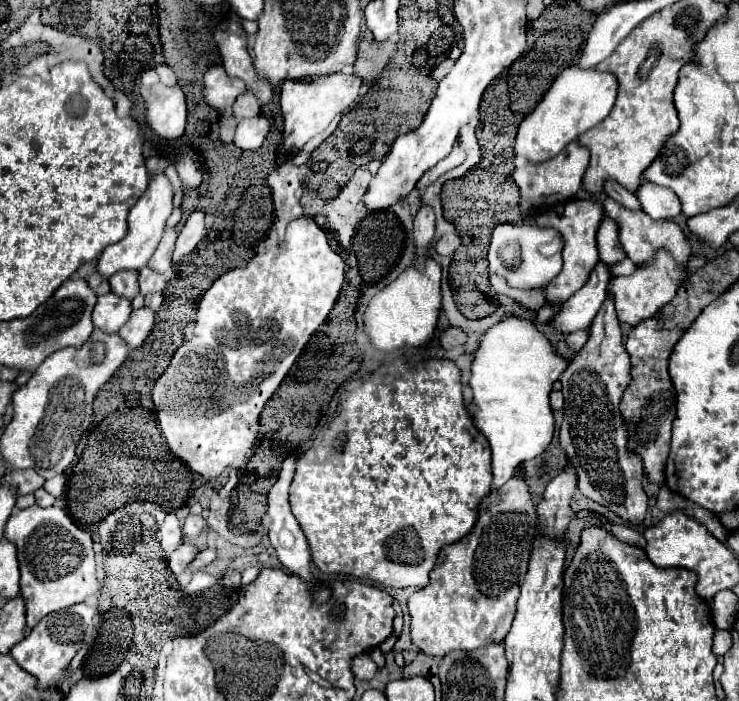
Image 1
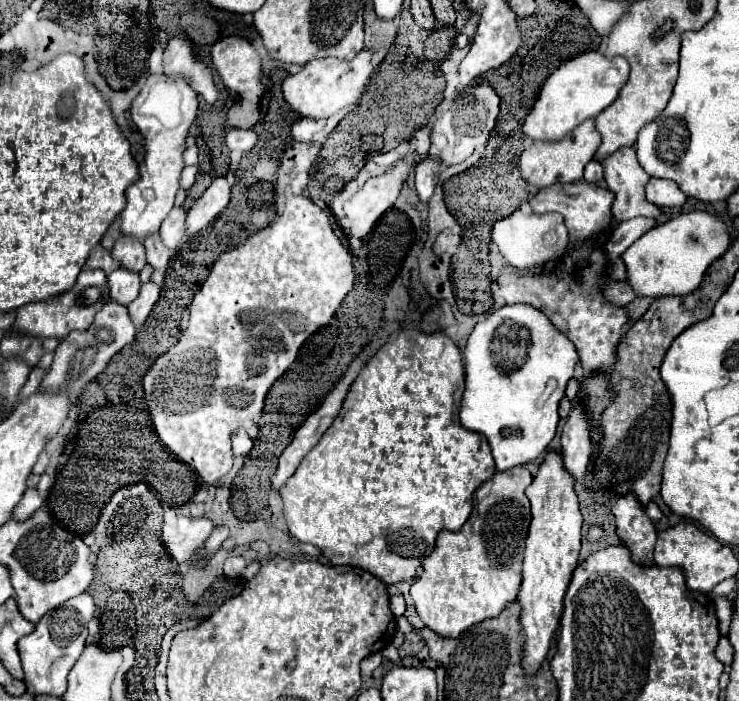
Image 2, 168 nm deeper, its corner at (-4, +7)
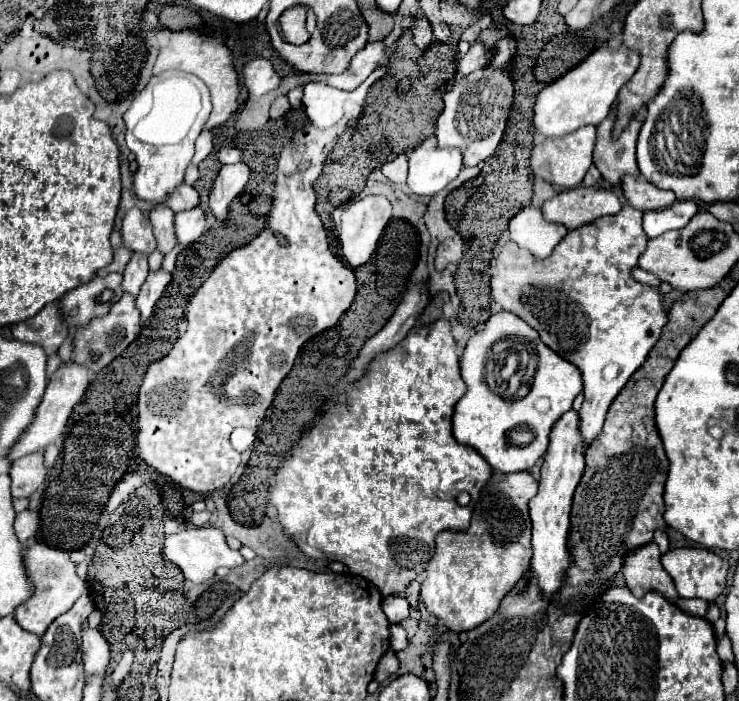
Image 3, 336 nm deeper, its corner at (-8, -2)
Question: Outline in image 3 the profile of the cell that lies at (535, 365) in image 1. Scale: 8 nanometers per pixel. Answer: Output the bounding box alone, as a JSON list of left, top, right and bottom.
[453,311,583,473]

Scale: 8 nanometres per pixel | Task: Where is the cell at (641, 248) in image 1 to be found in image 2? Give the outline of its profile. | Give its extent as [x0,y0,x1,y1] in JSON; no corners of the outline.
[601,148,669,226]

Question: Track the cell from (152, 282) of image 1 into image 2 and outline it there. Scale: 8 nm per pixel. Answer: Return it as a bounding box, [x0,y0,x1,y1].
[143,234,171,270]

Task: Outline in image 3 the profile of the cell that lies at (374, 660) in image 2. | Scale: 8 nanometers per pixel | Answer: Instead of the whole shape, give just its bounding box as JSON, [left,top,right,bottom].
[375,649,399,683]

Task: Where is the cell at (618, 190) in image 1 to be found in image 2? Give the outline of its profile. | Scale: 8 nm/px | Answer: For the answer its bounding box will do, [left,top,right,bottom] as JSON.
[583,160,603,182]

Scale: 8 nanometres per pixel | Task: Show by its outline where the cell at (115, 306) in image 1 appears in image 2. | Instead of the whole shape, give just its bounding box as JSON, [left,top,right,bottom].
[107,268,141,306]

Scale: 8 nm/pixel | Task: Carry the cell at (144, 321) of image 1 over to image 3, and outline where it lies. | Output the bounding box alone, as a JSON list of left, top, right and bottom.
[137,269,171,319]

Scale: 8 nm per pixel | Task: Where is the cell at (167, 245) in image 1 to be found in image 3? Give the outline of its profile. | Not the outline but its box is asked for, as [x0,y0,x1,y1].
[175,205,207,249]

